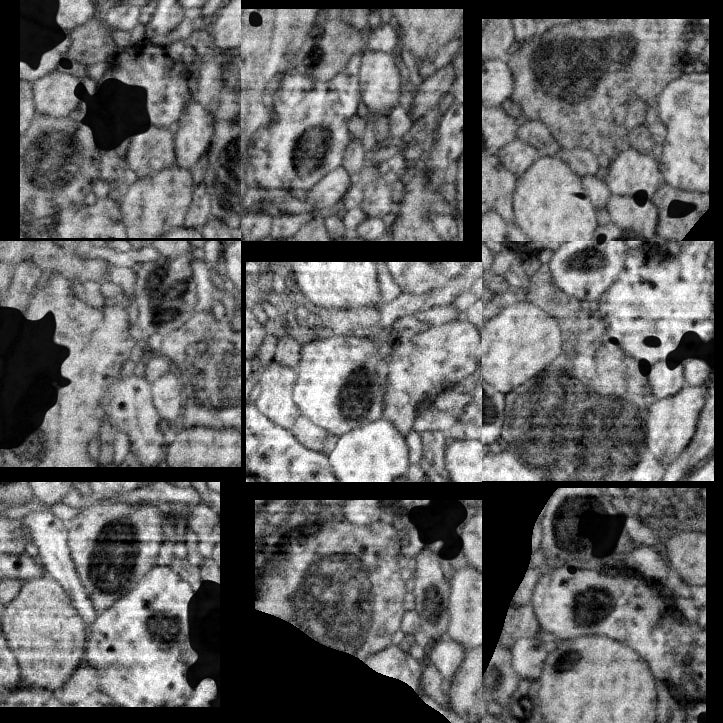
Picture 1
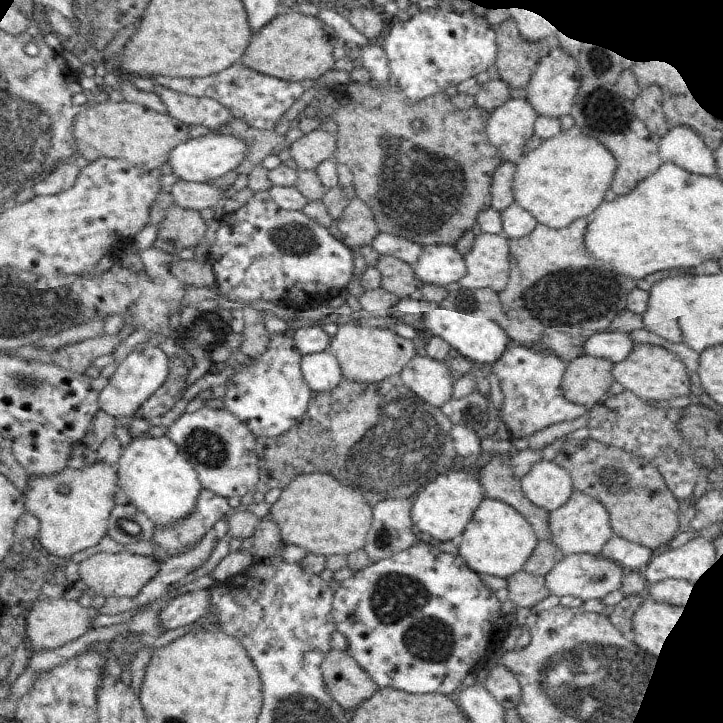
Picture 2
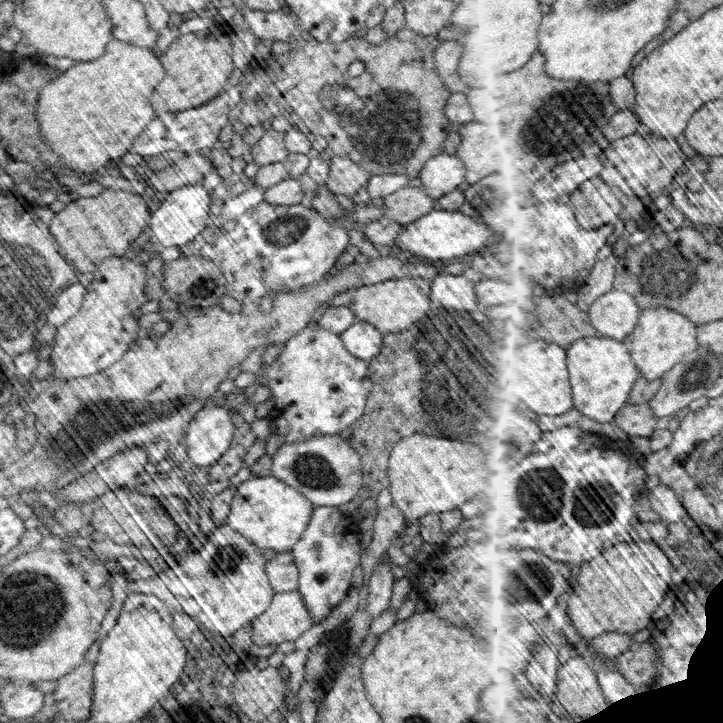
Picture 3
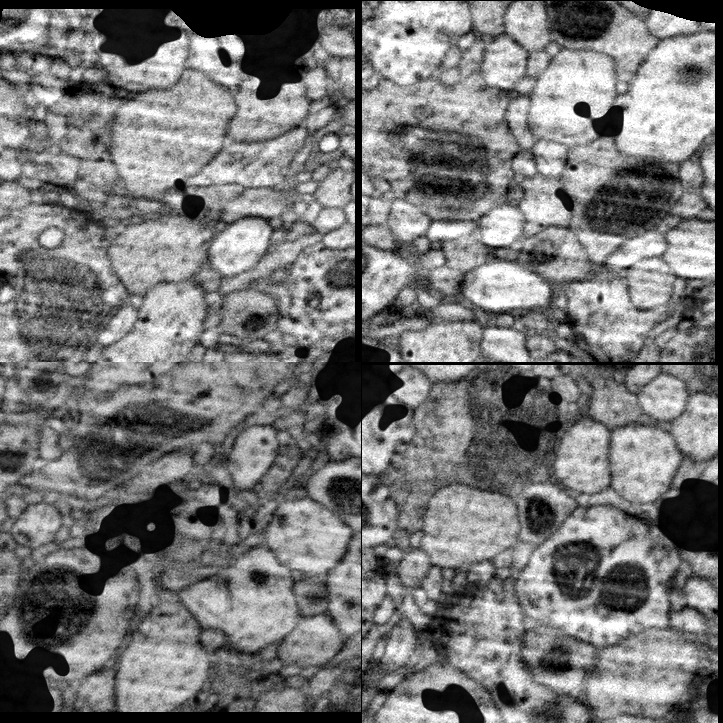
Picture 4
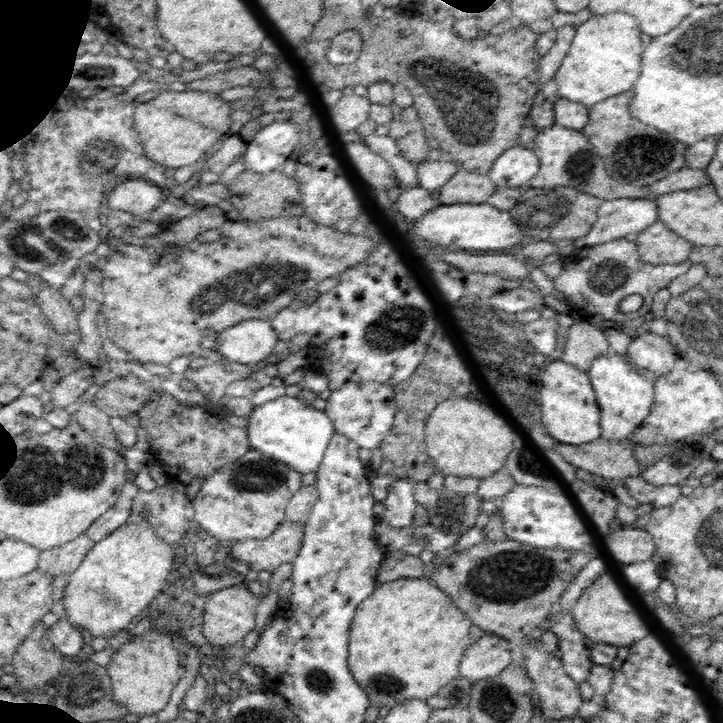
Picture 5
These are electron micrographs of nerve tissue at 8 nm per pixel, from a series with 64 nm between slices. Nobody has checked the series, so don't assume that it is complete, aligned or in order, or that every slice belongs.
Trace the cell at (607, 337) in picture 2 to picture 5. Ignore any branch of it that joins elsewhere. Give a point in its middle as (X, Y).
(617, 218)

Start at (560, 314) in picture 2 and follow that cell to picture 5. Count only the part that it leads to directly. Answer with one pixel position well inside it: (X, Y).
(635, 154)

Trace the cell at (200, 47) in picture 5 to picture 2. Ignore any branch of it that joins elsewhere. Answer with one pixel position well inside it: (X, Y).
(187, 35)

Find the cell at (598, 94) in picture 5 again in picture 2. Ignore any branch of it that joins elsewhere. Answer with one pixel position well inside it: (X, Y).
(565, 179)

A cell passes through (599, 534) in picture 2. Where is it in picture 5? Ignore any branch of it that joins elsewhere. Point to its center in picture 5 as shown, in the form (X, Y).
(686, 403)

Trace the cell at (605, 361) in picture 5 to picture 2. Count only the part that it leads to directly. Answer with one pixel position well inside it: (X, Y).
(498, 541)

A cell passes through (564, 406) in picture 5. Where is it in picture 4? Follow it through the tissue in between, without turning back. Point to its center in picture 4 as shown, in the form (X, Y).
(581, 465)

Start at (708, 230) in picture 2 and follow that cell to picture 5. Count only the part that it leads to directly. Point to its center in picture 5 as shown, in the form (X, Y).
(719, 61)

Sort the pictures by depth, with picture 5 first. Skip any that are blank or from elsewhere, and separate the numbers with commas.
5, 1, 3, 4, 2

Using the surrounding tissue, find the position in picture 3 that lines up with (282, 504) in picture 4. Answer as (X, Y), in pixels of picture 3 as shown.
(246, 485)

